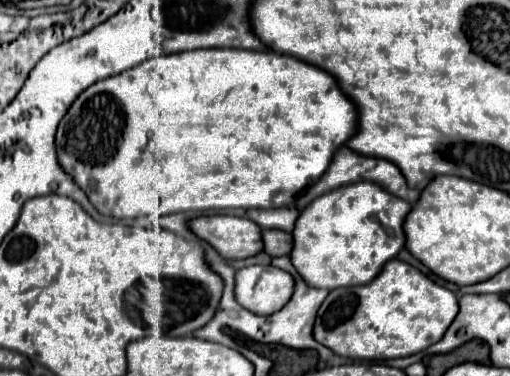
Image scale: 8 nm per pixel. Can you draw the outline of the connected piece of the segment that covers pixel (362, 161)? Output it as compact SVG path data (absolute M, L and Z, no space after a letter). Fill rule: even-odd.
M342 146L342 148L338 148L338 152L334 154L334 158L332 158L328 170L324 172L324 176L322 176L304 196L300 196L300 198L296 200L296 208L302 210L302 208L304 208L308 202L312 202L316 196L326 194L326 192L330 192L330 190L334 190L334 188L352 184L352 182L360 182L360 180L370 180L370 182L374 182L374 184L386 188L386 192L390 192L390 194L394 194L394 196L398 196L398 198L402 198L402 200L406 200L406 202L410 202L410 204L416 204L416 202L418 202L418 196L420 196L418 190L414 190L414 188L410 188L410 186L406 184L406 178L402 176L402 172L398 170L398 166L392 164L390 160L372 158L372 156L362 156L362 154L358 154L358 152L352 152L348 146Z

